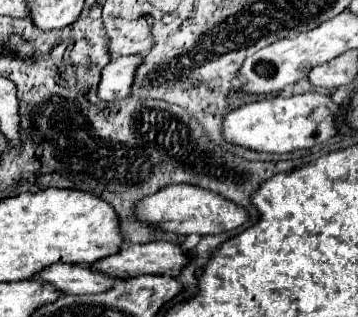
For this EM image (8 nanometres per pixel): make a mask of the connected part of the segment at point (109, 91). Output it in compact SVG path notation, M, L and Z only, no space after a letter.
M126 55L108 63L102 71L98 97L104 101L116 101L128 97L130 87L134 83L134 75L142 63L144 59L140 55Z

